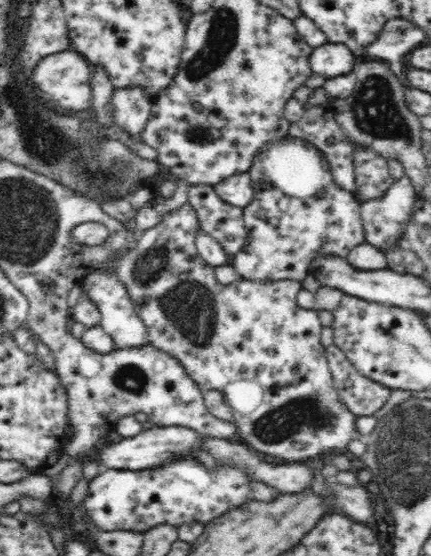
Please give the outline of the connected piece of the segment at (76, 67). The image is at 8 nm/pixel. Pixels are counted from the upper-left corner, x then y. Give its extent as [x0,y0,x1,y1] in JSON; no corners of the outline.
[29,48,93,114]

